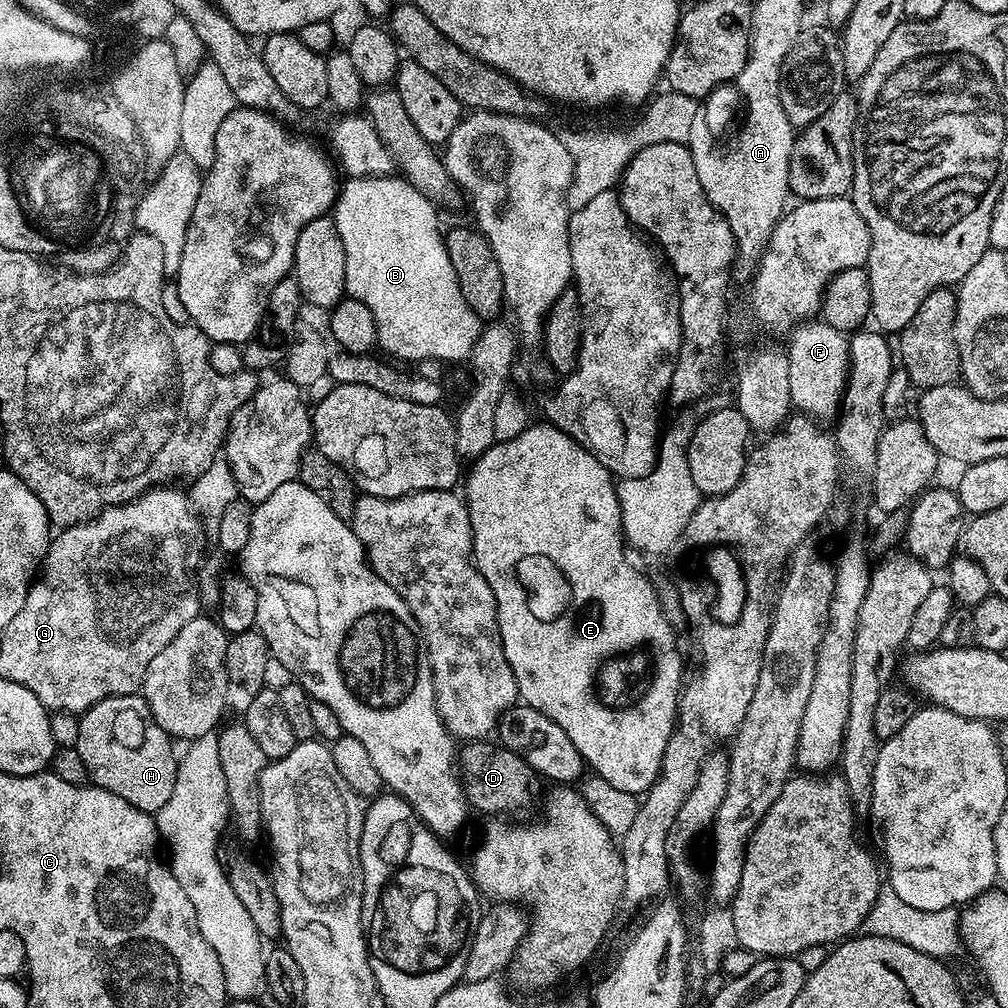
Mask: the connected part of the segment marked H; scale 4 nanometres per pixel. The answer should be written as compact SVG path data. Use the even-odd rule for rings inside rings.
M142 695L107 696L102 702L87 708L79 720L74 746L78 754L82 754L82 762L86 762L89 781L95 787L110 790L110 794L118 794L118 798L126 798L130 806L143 812L155 814L162 806L166 806L170 794L174 794L178 756L177 753L172 753L173 738L158 726Z

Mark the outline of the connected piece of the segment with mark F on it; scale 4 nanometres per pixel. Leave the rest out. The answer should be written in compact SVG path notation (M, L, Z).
M800 322L791 329L792 341L786 347L790 370L792 408L817 421L831 421L837 415L844 381L848 374L848 341L845 333L823 322Z

